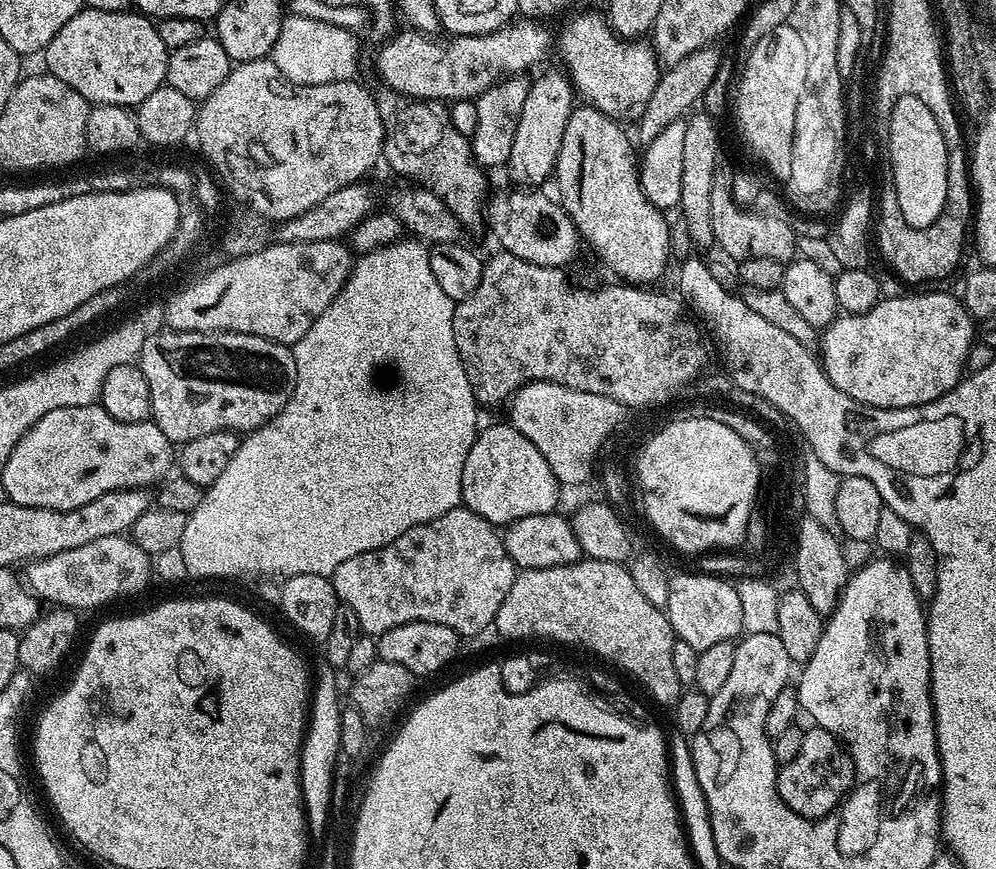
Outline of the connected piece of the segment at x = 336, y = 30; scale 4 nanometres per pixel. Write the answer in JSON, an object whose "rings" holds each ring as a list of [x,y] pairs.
{"rings":[[[288,14],[280,23],[278,40],[274,42],[270,59],[291,84],[329,84],[351,80],[357,75],[356,55],[360,52],[355,38],[351,31],[328,22]]]}

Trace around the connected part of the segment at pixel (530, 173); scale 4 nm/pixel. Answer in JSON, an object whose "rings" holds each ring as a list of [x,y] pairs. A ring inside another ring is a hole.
{"rings":[[[563,71],[548,72],[533,79],[528,86],[526,102],[522,106],[522,119],[518,121],[518,131],[514,134],[514,146],[510,148],[510,158],[506,171],[512,175],[513,185],[540,186],[549,183],[556,170],[558,150],[562,150],[562,134],[566,134],[566,122],[574,107],[572,81]]]}

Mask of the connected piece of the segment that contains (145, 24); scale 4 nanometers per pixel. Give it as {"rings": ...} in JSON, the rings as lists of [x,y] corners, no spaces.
{"rings":[[[83,7],[58,34],[48,43],[42,59],[48,63],[47,71],[57,76],[66,86],[78,90],[89,105],[113,104],[123,108],[139,106],[154,90],[165,87],[168,78],[168,54],[170,49],[160,37],[160,29],[149,17],[136,10],[126,12],[107,12]]]}

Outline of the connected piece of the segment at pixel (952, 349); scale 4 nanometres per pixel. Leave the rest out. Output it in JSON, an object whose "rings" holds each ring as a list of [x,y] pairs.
{"rings":[[[916,290],[913,296],[892,296],[882,298],[874,307],[866,314],[858,314],[850,316],[841,315],[832,321],[822,332],[822,344],[824,340],[824,356],[822,355],[822,367],[824,374],[830,378],[830,382],[834,386],[838,386],[838,390],[842,390],[850,398],[854,398],[863,404],[869,404],[872,408],[913,408],[919,404],[929,404],[938,399],[942,394],[946,394],[954,385],[960,383],[966,372],[968,363],[968,352],[972,349],[974,343],[974,321],[972,315],[965,310],[963,303],[959,299],[956,300],[948,292],[920,292],[924,290]]]}

